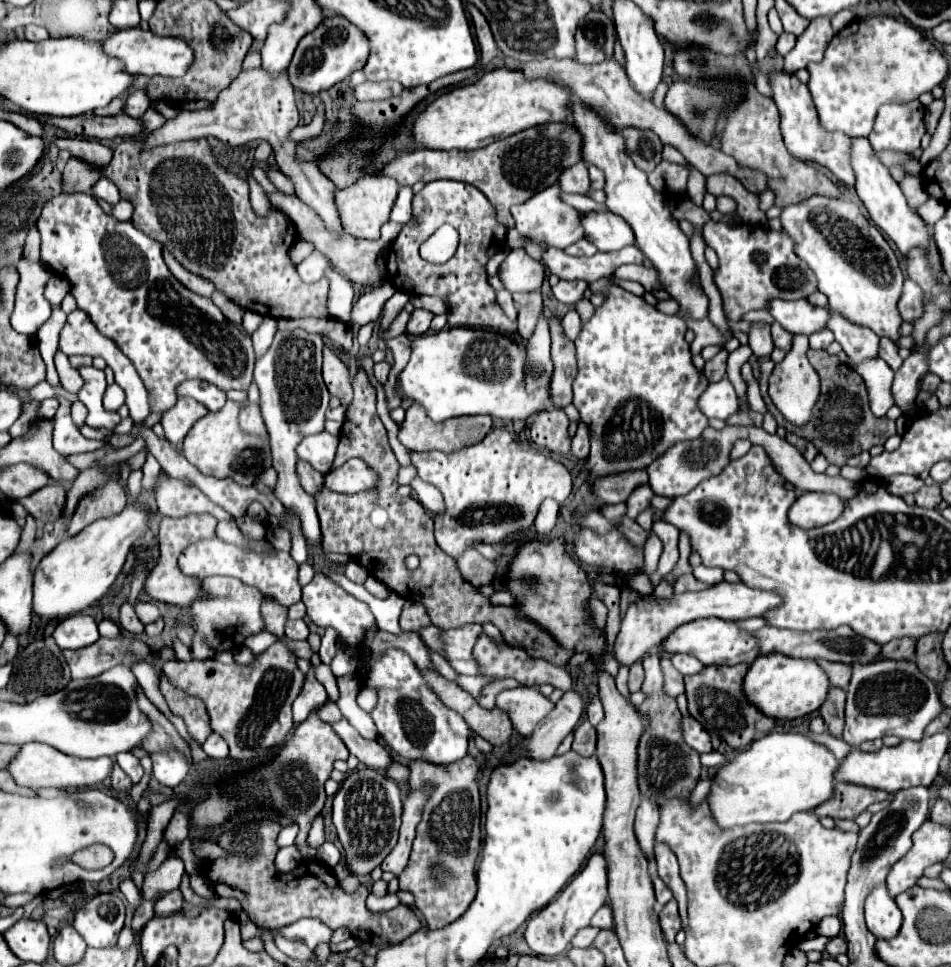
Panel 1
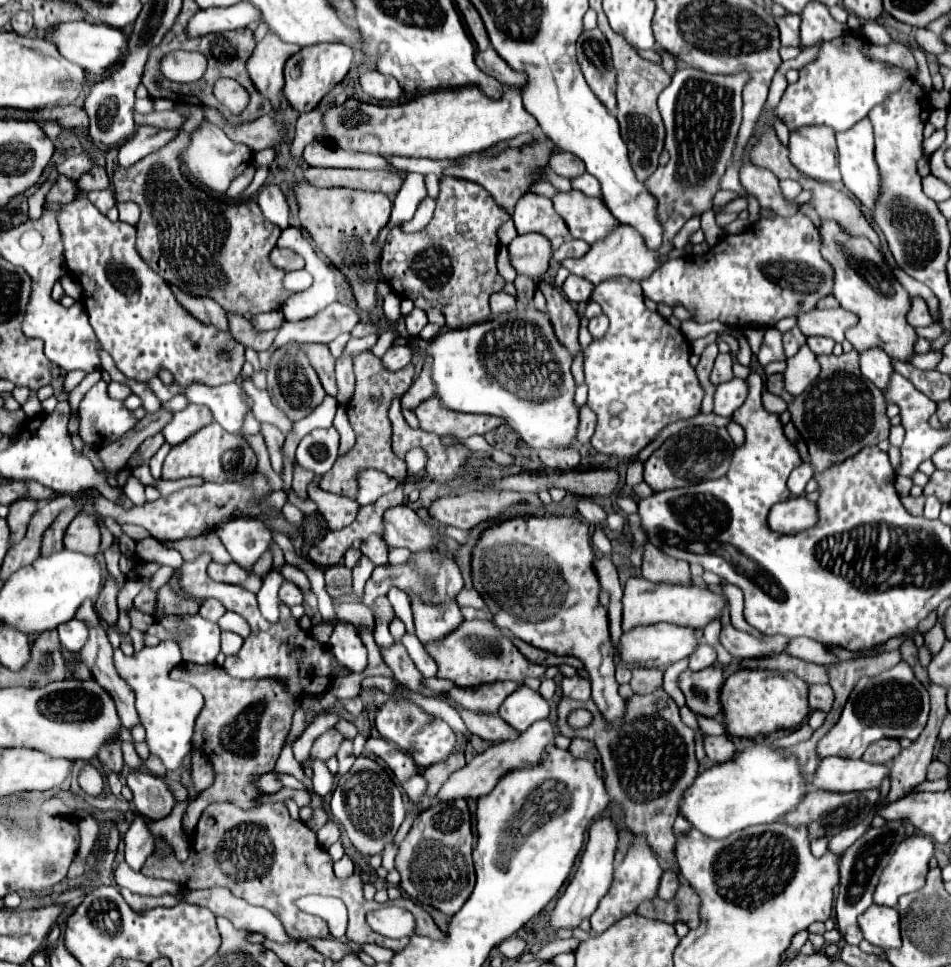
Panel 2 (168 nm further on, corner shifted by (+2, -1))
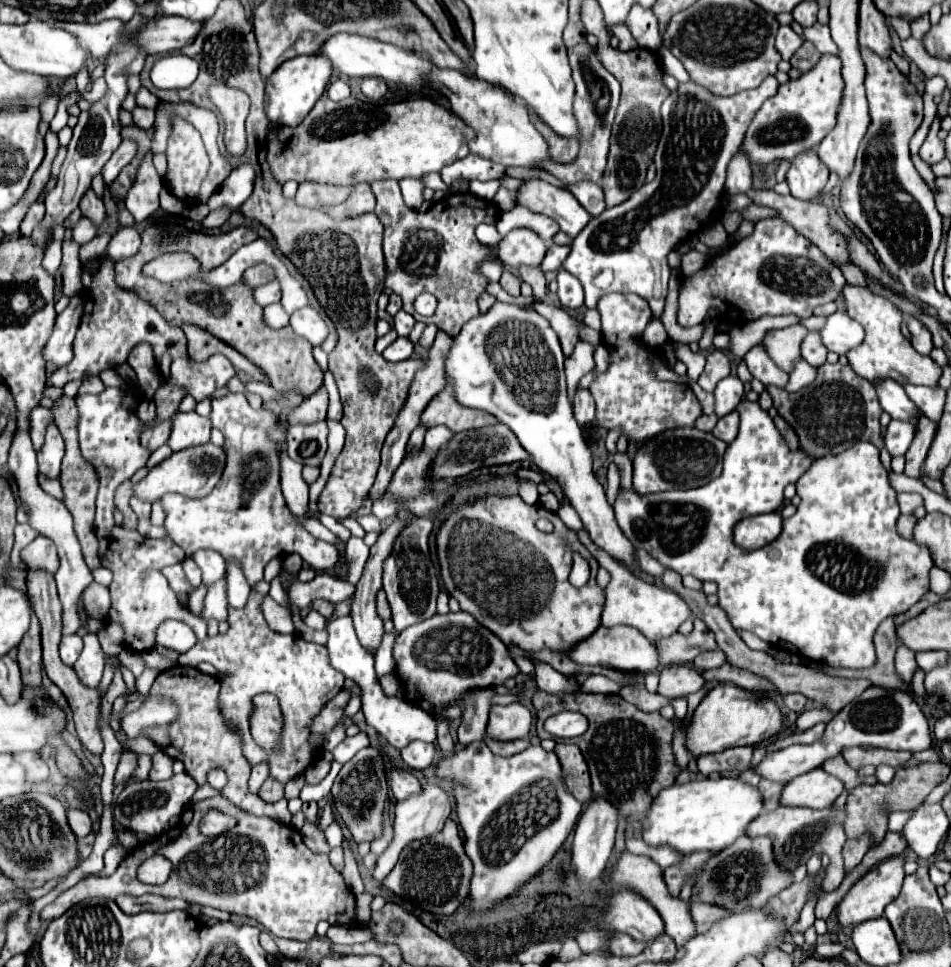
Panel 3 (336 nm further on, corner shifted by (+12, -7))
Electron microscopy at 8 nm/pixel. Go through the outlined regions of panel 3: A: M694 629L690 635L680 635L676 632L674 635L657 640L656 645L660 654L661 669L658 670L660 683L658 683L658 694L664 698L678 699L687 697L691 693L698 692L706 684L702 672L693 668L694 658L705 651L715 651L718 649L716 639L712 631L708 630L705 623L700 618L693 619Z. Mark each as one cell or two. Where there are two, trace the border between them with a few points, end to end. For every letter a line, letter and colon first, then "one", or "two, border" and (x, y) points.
A: two, border (691, 665), (677, 663), (662, 667)

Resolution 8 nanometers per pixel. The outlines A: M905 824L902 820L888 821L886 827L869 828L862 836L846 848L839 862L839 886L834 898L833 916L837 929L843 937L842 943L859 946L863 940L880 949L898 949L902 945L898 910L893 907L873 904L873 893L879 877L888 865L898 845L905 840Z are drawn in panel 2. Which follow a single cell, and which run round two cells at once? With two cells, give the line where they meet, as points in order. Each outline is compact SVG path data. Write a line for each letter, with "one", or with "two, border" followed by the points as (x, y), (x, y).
A: two, border (872, 904), (856, 918), (857, 927), (864, 939)

